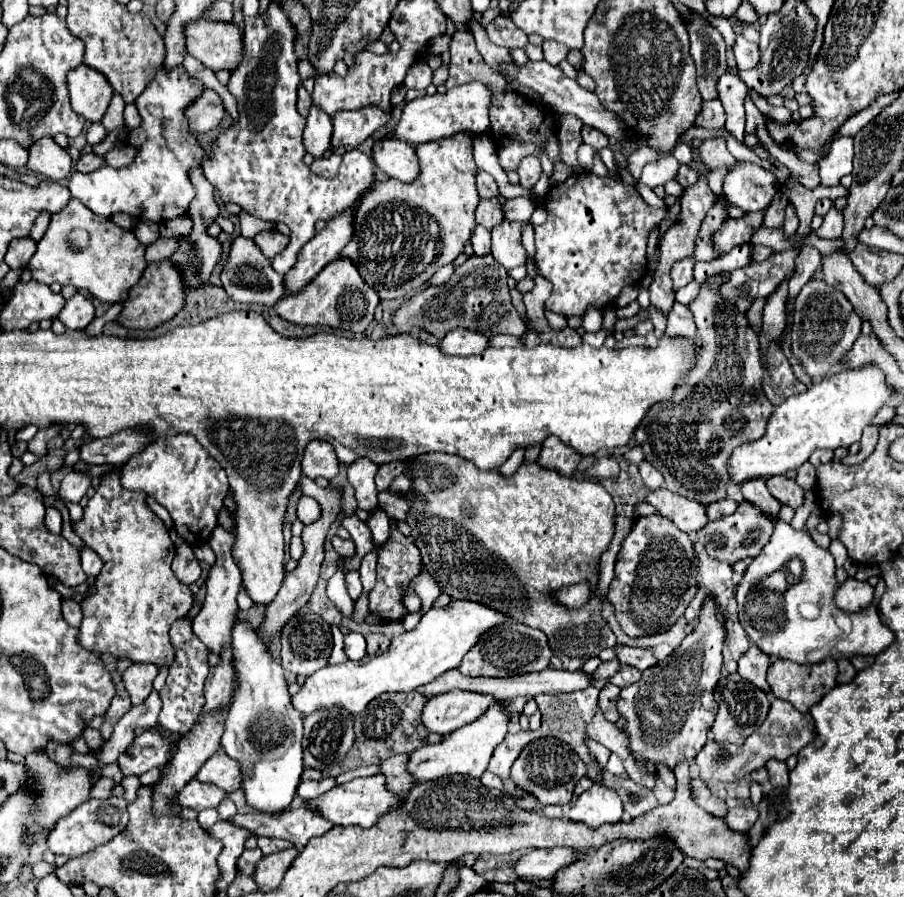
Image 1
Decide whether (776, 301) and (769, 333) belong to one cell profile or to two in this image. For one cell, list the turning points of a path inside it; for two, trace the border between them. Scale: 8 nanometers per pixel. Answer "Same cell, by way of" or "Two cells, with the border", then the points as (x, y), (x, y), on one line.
Same cell, by way of (777, 318)

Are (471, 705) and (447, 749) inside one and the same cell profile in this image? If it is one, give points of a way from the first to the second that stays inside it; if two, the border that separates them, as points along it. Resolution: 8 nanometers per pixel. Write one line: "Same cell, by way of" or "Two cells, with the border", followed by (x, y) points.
Two cells, with the border (443, 737), (453, 734), (456, 730), (470, 724), (470, 722), (475, 722), (484, 712), (488, 711), (488, 708), (495, 699)

